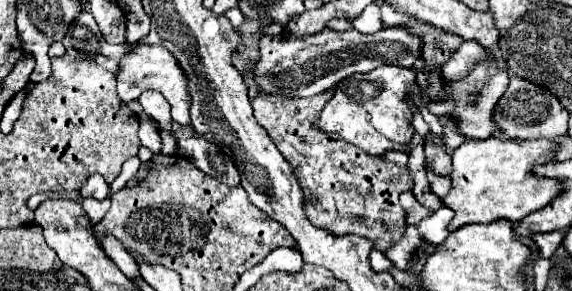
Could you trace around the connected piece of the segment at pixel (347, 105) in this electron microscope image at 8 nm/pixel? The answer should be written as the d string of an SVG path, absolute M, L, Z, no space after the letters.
M377 67L367 75L351 75L351 79L343 79L337 83L335 95L325 103L319 113L317 127L327 133L337 133L341 139L361 147L369 155L383 155L385 151L407 151L410 153L409 139L415 131L409 127L413 109L417 109L407 93L409 83L415 81L413 69L403 67Z

